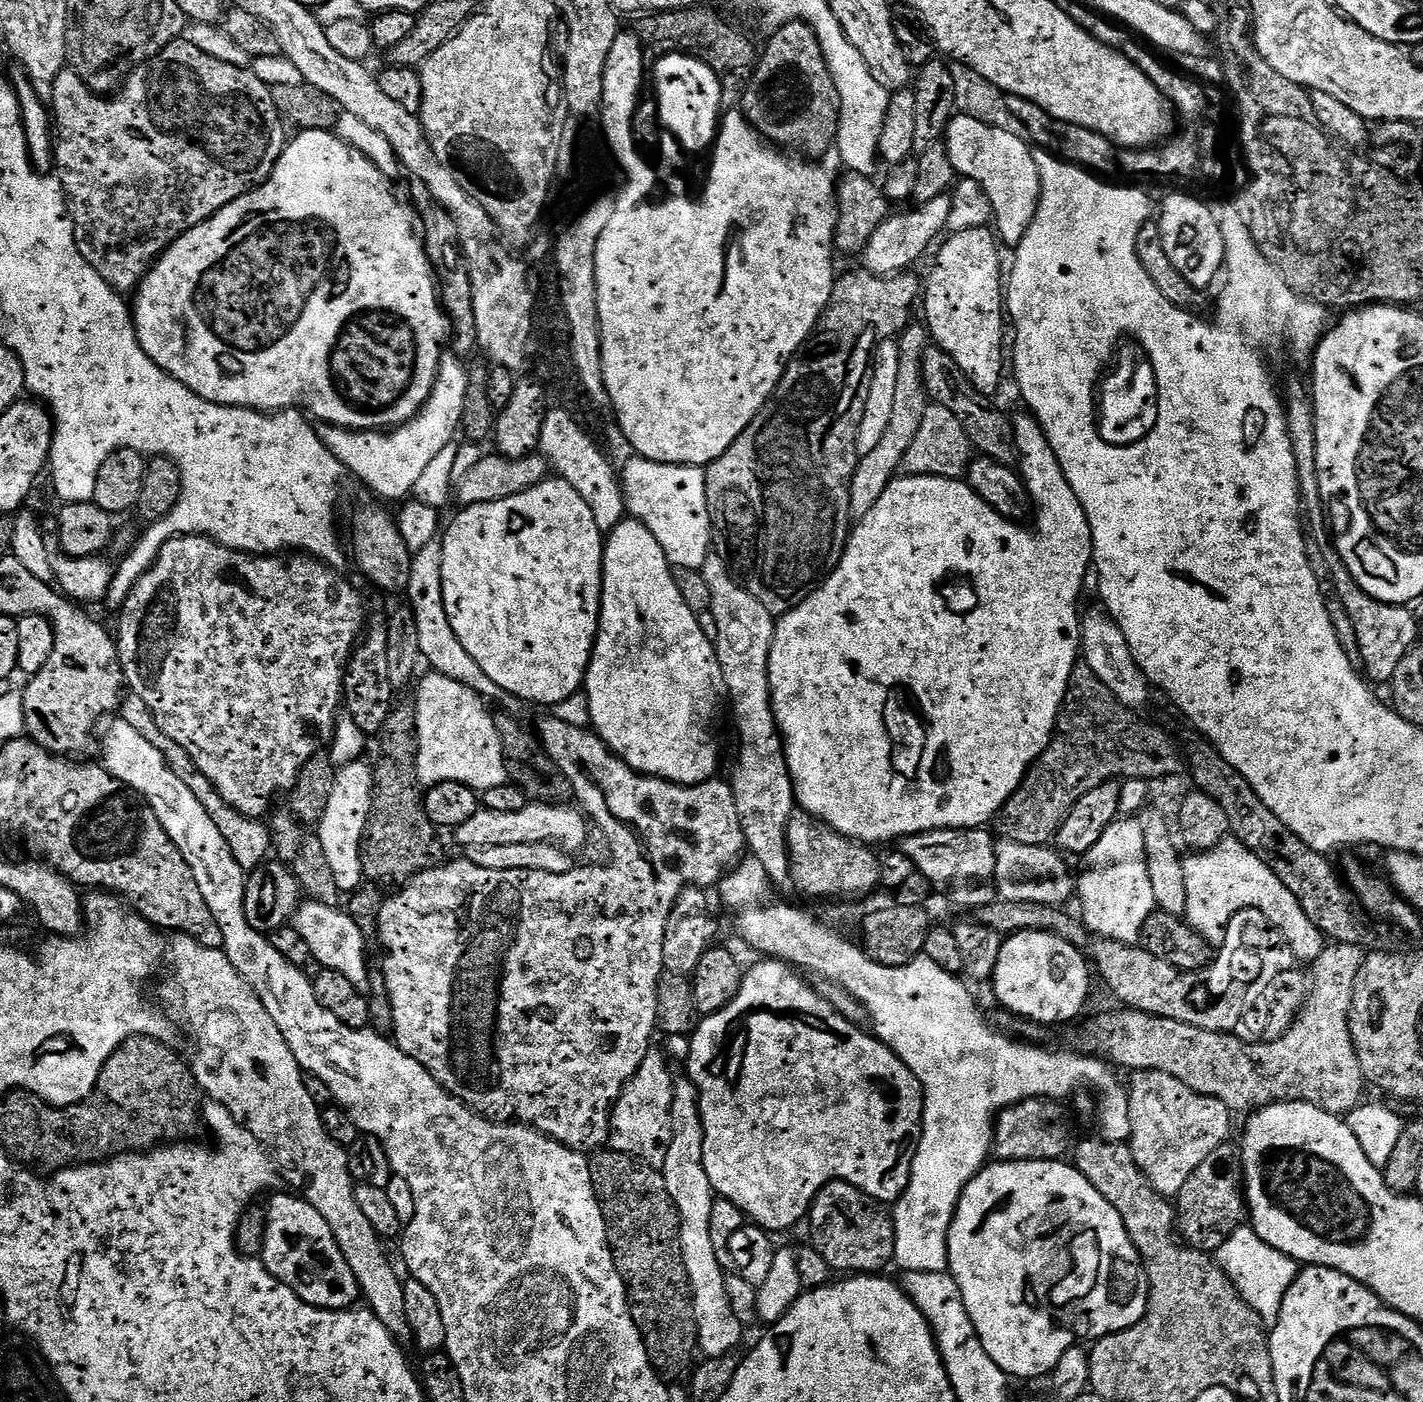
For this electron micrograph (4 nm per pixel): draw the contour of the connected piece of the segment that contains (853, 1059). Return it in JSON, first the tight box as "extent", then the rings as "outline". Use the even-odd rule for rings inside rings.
{"extent":[686,958,924,1234],"outline":[[[767,958],[759,961],[761,964],[756,964],[753,968],[749,967],[744,974],[744,981],[738,990],[738,994],[734,994],[734,998],[724,1009],[720,1012],[715,1012],[712,1016],[703,1017],[699,1024],[692,1032],[688,1044],[688,1069],[686,1075],[688,1079],[694,1082],[694,1086],[700,1095],[700,1114],[702,1116],[702,1130],[704,1131],[704,1141],[702,1142],[702,1162],[706,1166],[706,1178],[710,1178],[710,1186],[713,1193],[721,1200],[729,1200],[734,1202],[734,1206],[738,1206],[738,1210],[744,1212],[745,1217],[755,1227],[763,1228],[769,1234],[777,1234],[776,1232],[784,1232],[787,1228],[792,1228],[796,1223],[803,1221],[807,1217],[808,1210],[811,1208],[814,1198],[822,1190],[822,1186],[826,1186],[832,1180],[841,1180],[855,1188],[861,1188],[866,1194],[870,1194],[870,1198],[881,1202],[895,1202],[902,1193],[906,1190],[908,1179],[910,1178],[910,1170],[912,1169],[912,1159],[916,1153],[916,1143],[920,1140],[920,1127],[924,1121],[924,1091],[920,1088],[918,1078],[914,1078],[914,1074],[910,1069],[903,1064],[895,1054],[892,1053],[891,1048],[887,1048],[882,1041],[876,1039],[871,1031],[860,1029],[859,1023],[848,1020],[835,1008],[828,999],[819,991],[816,992],[803,980],[805,977],[801,975],[797,969],[793,968],[791,964],[785,964],[782,960],[770,960]]]}

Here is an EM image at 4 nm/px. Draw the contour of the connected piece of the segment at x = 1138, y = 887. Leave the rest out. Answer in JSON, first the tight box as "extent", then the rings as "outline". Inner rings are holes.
{"extent":[1076,818,1157,944],"outline":[[[1136,818],[1123,820],[1108,827],[1083,857],[1084,873],[1079,873],[1076,880],[1076,892],[1084,911],[1082,923],[1092,935],[1117,940],[1119,944],[1136,944],[1146,918],[1157,907],[1146,866],[1142,826]]]}

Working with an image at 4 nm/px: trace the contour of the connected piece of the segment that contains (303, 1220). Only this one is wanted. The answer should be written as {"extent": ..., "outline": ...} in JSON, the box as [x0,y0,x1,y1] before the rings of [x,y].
{"extent":[264,1195,362,1312],"outline":[[[287,1195],[276,1196],[266,1204],[268,1225],[264,1231],[264,1268],[278,1278],[278,1282],[290,1286],[290,1290],[294,1290],[294,1294],[298,1294],[298,1298],[310,1306],[329,1308],[332,1312],[351,1309],[361,1299],[362,1293],[354,1278],[354,1270],[350,1270],[346,1258],[342,1258],[342,1250],[338,1250],[338,1242],[334,1242],[334,1234],[330,1226],[326,1226],[326,1218],[322,1218],[322,1214],[318,1214],[318,1210],[314,1210],[314,1206],[310,1206],[299,1195]]]}

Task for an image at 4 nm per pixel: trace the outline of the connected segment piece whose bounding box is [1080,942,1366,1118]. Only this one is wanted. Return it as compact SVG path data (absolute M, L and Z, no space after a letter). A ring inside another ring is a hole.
M1329 943L1324 952L1311 961L1312 981L1303 1008L1293 1024L1285 1030L1284 1036L1276 1041L1261 1043L1239 1040L1241 1037L1236 1034L1198 1030L1194 1026L1186 1026L1186 1022L1174 1022L1170 1018L1158 1018L1133 1008L1121 1007L1120 1012L1108 1013L1101 1024L1092 1024L1081 1034L1083 1051L1107 1060L1120 1070L1128 1068L1132 1072L1170 1074L1170 1078L1178 1078L1178 1082L1190 1086L1190 1090L1226 1102L1226 1106L1236 1114L1248 1114L1271 1104L1306 1102L1335 1116L1347 1117L1361 1103L1360 1095L1366 1089L1362 1066L1358 1062L1348 1025L1354 978L1358 978L1365 955L1361 945Z

